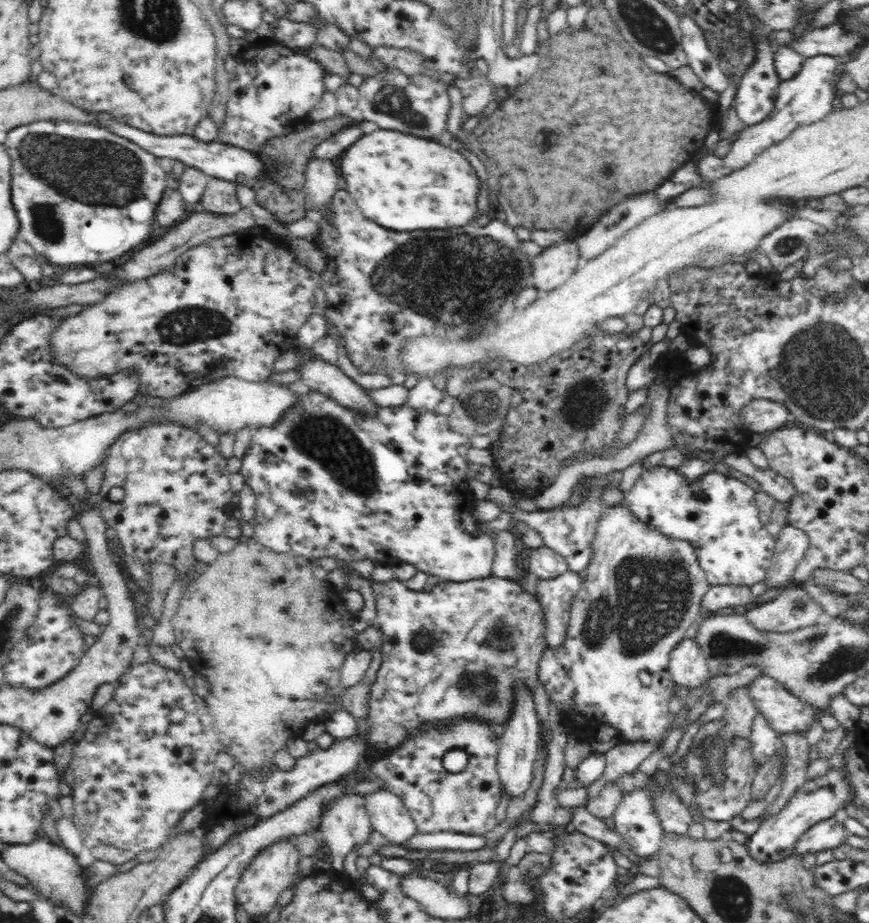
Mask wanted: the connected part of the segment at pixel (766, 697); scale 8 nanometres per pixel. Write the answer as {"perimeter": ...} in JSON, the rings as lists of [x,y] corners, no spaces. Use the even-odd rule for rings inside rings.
{"perimeter":[[[770,676],[756,677],[748,690],[755,709],[776,733],[806,731],[822,715]]]}

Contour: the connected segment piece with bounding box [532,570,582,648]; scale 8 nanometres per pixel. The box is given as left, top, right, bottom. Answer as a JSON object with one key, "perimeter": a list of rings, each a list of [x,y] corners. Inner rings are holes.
{"perimeter":[[[568,570],[552,580],[533,579],[532,588],[545,616],[546,648],[564,644],[573,598],[580,592],[582,577]]]}

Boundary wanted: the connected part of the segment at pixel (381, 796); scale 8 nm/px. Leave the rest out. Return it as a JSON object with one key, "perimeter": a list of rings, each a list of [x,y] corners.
{"perimeter":[[[380,788],[365,797],[371,827],[391,844],[406,844],[417,833],[416,825],[399,796]]]}

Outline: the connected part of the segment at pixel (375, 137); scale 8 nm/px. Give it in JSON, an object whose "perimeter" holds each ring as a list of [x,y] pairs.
{"perimeter":[[[378,130],[358,138],[340,160],[348,192],[362,214],[388,230],[446,230],[476,220],[476,196],[480,180],[466,154],[440,146],[432,140]]]}

